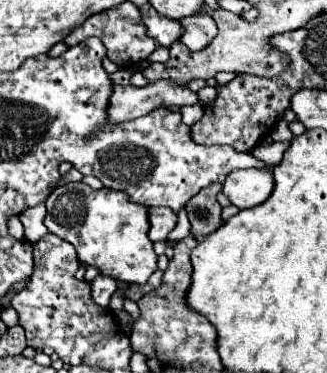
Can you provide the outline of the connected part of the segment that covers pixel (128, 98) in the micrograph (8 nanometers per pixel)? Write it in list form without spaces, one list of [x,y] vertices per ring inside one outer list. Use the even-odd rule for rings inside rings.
[[[168,81],[148,83],[146,87],[112,83],[112,97],[108,103],[108,123],[118,125],[122,121],[132,121],[160,105],[184,107],[194,103],[198,103],[198,95],[194,91],[190,91],[188,87],[170,85]]]

